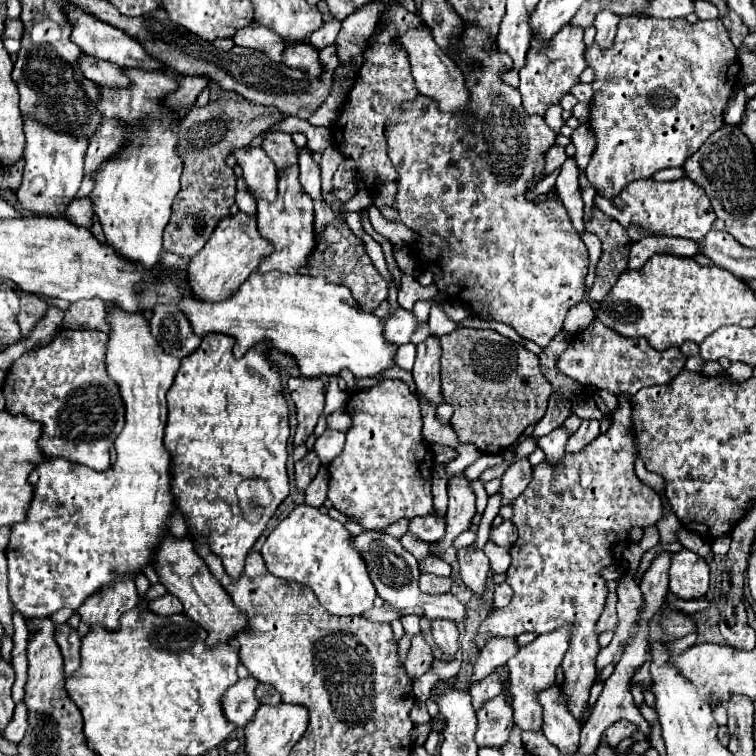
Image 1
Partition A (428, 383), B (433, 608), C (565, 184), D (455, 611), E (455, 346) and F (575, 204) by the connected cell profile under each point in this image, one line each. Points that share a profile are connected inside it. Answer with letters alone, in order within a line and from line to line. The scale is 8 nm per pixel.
A
B D
C F
E

